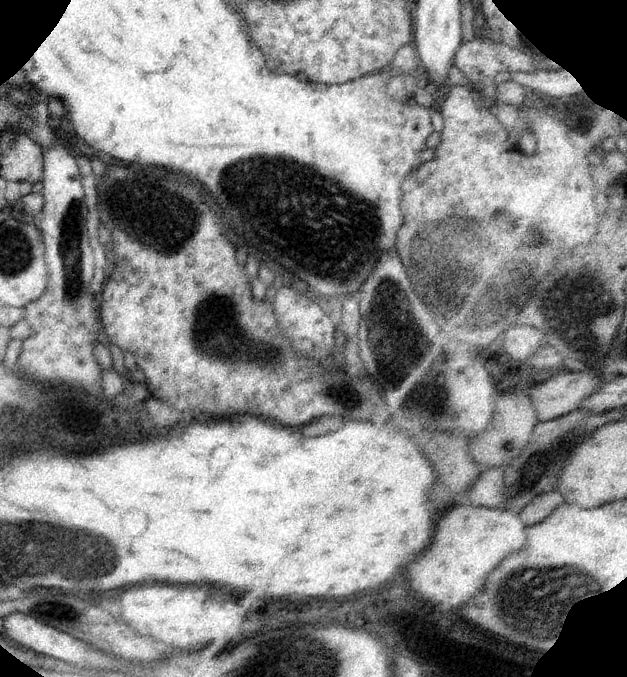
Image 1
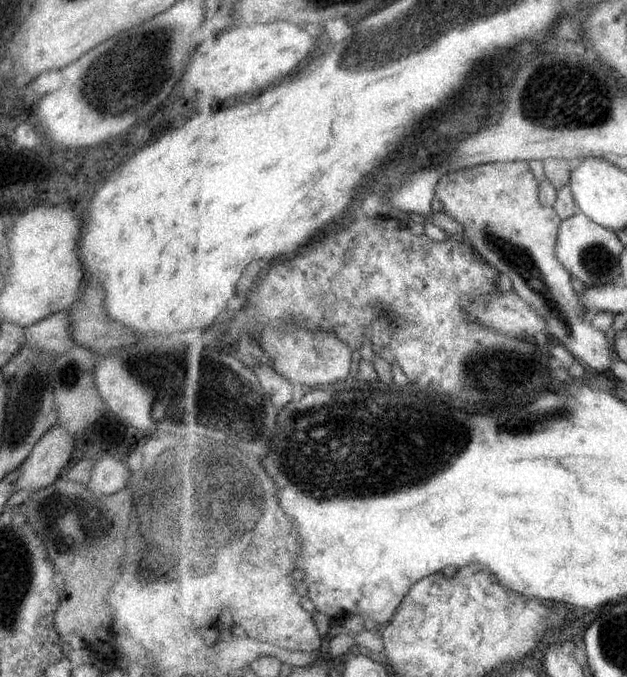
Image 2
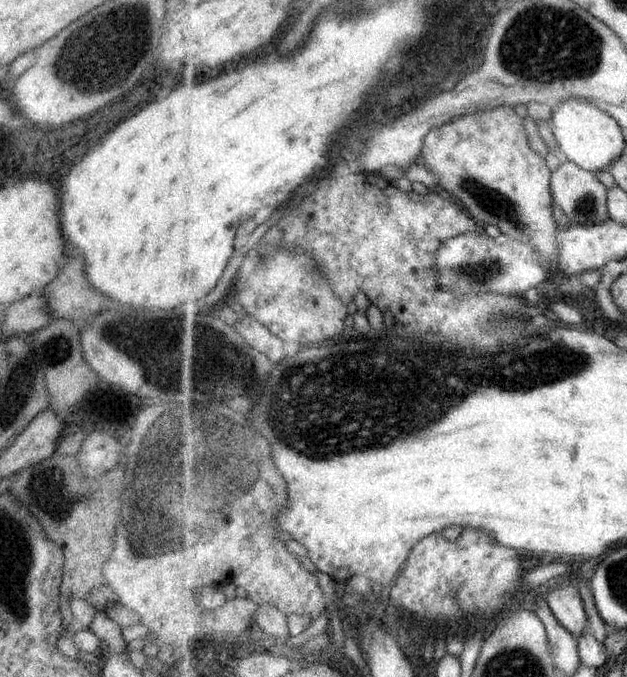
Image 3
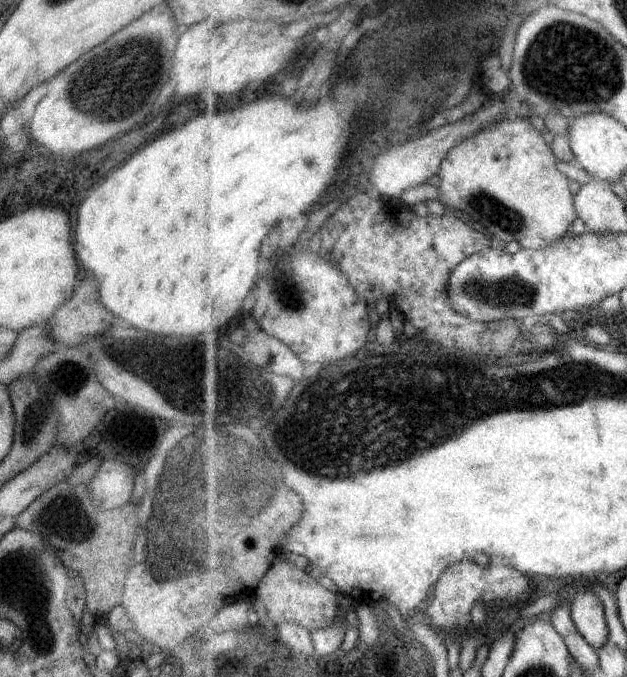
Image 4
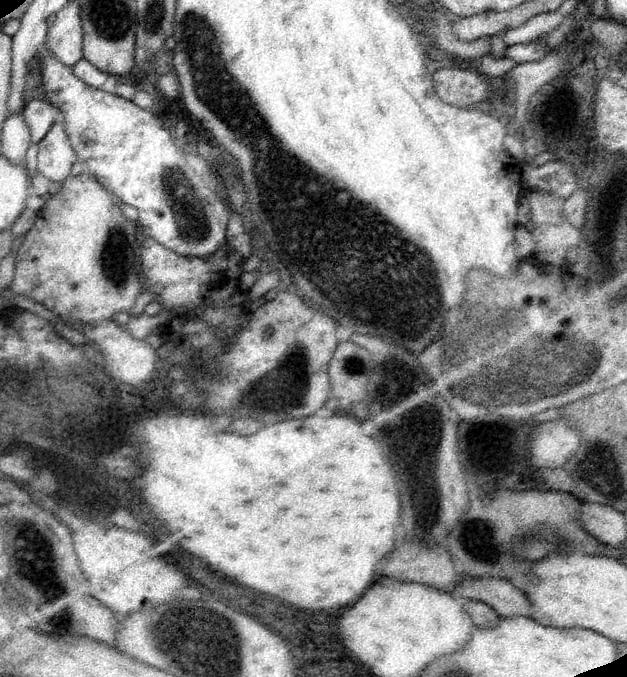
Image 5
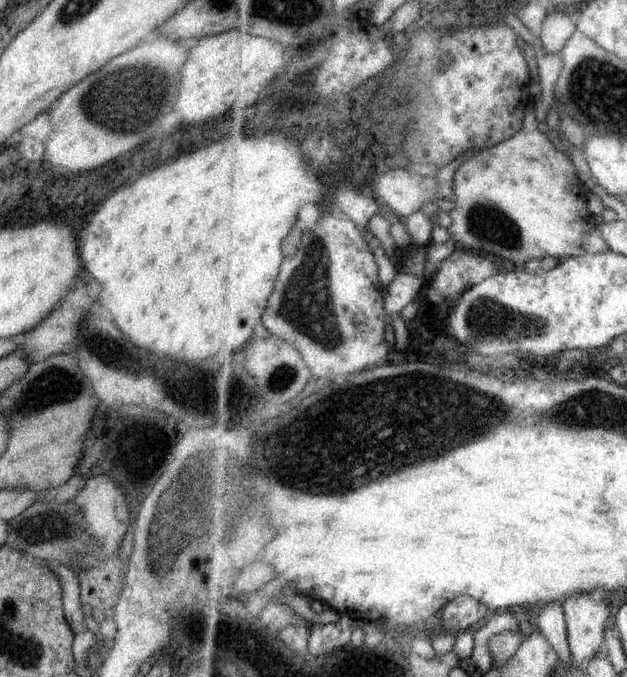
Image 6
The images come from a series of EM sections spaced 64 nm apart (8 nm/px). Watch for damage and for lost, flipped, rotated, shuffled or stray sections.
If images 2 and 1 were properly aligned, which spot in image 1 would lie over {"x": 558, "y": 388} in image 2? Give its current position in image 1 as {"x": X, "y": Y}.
{"x": 113, "y": 168}

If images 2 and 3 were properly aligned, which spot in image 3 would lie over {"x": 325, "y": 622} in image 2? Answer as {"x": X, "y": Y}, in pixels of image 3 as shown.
{"x": 331, "y": 582}

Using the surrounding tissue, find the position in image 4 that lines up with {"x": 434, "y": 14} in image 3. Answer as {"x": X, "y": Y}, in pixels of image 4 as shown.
{"x": 455, "y": 34}

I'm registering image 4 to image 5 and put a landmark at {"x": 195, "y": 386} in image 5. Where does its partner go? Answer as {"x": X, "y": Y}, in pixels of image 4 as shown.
{"x": 331, "y": 212}

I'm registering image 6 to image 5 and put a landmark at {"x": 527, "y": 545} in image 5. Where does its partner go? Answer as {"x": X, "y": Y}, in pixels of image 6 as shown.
{"x": 39, "y": 422}

